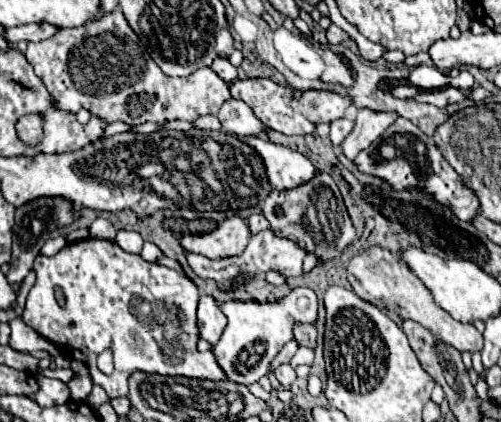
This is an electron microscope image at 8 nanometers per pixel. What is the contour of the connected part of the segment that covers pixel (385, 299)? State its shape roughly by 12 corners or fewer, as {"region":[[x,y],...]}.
{"region":[[370,247],[352,257],[358,297],[434,331],[458,351],[480,351],[482,333],[436,307],[398,259]]}

